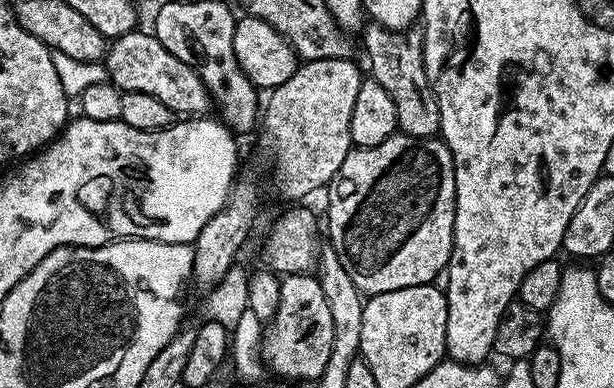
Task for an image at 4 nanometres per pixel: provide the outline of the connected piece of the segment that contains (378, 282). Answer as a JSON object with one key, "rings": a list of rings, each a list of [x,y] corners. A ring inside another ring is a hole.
{"rings":[[[396,133],[391,135],[381,145],[372,147],[355,147],[345,157],[341,169],[331,179],[326,188],[327,195],[327,219],[325,215],[325,235],[329,238],[329,245],[337,253],[341,265],[345,265],[345,273],[349,273],[349,281],[357,285],[357,289],[364,296],[380,295],[389,293],[393,289],[409,289],[409,285],[425,285],[433,283],[434,277],[446,267],[451,256],[453,245],[453,221],[455,220],[455,162],[451,151],[443,142],[442,138],[432,137],[430,139],[414,139],[411,135]]]}

